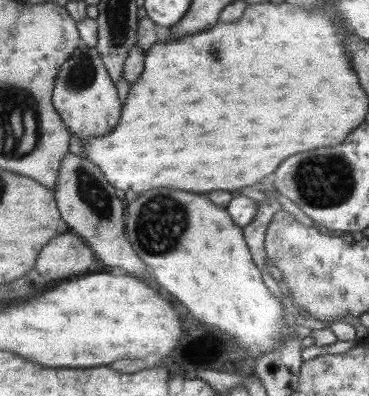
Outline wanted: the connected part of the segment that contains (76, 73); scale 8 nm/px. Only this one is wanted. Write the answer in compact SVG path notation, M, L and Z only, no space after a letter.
M79 40L79 46L61 65L55 76L53 107L63 118L70 135L76 134L81 141L111 132L117 126L122 113L117 86L111 80L99 55L96 47L89 47L83 40Z

